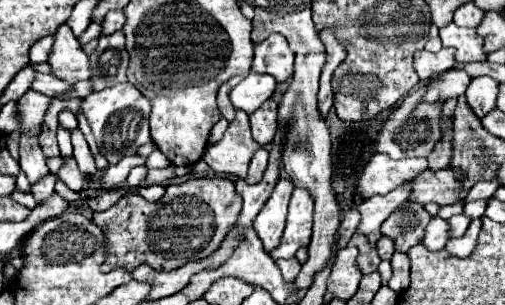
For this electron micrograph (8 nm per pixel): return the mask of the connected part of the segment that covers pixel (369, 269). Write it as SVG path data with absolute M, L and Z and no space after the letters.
M355 233L353 235L353 239L351 239L357 247L359 247L359 259L357 259L357 263L359 263L359 269L363 271L363 275L367 275L367 273L373 273L375 269L377 269L377 265L379 265L379 255L377 255L377 251L375 249L371 249L369 247L369 243L367 243L367 239L365 239L365 235L359 235L359 233Z

